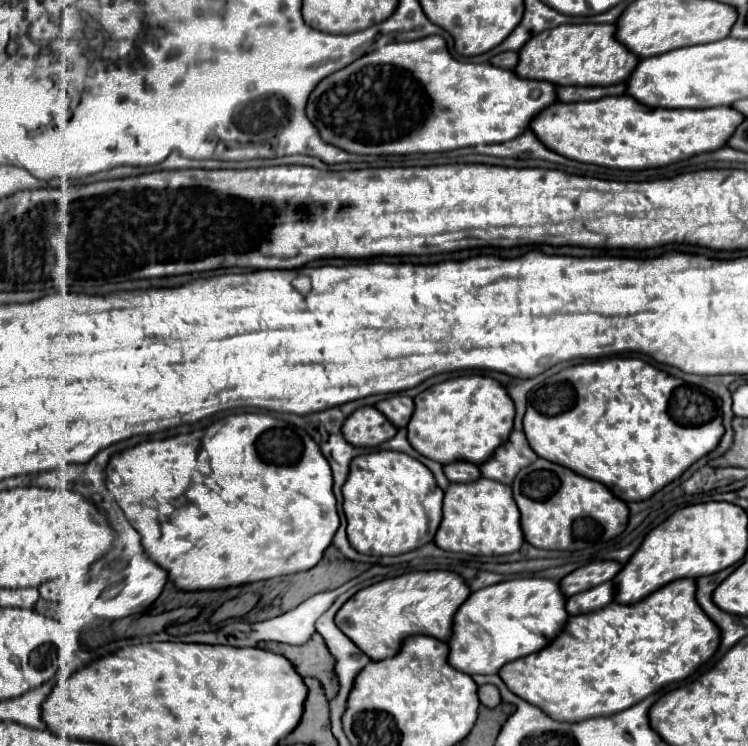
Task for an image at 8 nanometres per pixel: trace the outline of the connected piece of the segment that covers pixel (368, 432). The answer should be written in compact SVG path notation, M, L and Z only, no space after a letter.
M361 407L343 423L343 435L355 447L377 447L389 441L397 429L375 407Z

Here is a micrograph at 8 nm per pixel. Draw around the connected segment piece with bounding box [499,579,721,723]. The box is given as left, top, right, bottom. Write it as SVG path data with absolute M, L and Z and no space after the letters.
M679 579L677 583L669 583L669 587L655 591L641 603L611 603L609 607L593 611L589 615L569 617L569 627L565 627L557 643L549 643L545 651L529 655L529 659L507 663L503 671L499 671L499 677L503 677L509 691L539 707L551 719L577 723L595 717L611 717L661 691L665 685L687 679L717 653L719 645L721 629L709 619L709 615L705 615L705 611L697 603L695 579Z

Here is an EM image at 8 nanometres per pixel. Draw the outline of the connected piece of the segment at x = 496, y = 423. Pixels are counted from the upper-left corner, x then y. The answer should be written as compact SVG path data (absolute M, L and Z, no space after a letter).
M467 375L467 377L457 377L457 379L447 379L443 383L437 383L429 387L427 391L419 393L415 397L415 413L407 425L409 431L409 443L411 447L421 453L427 459L433 459L441 465L453 463L453 461L469 461L469 463L483 463L489 459L489 455L505 443L509 433L513 431L513 417L515 417L515 407L507 391L501 387L491 377L481 377L481 375Z

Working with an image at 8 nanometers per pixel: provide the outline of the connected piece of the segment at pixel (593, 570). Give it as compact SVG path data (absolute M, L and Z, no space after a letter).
M593 561L589 565L579 567L577 571L569 573L561 579L561 591L565 591L567 597L577 595L581 591L587 591L589 587L597 587L605 581L613 581L615 575L623 569L617 561Z

